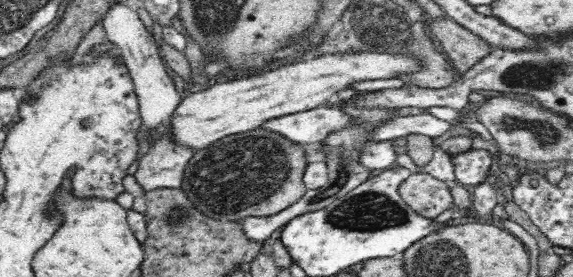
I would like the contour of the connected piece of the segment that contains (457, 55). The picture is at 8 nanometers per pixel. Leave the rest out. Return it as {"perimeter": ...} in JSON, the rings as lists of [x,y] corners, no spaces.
{"perimeter":[[[446,16],[443,21],[434,21],[432,34],[440,40],[442,48],[450,57],[450,62],[458,72],[466,72],[487,58],[492,48],[480,36]]]}

